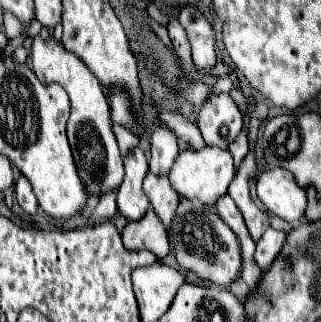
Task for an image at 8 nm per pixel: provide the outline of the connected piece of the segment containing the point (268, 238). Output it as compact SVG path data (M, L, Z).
M267 228L265 234L259 238L257 248L255 248L255 262L263 272L273 264L273 260L281 252L285 238L287 238L287 234L283 230L275 230L275 228Z

